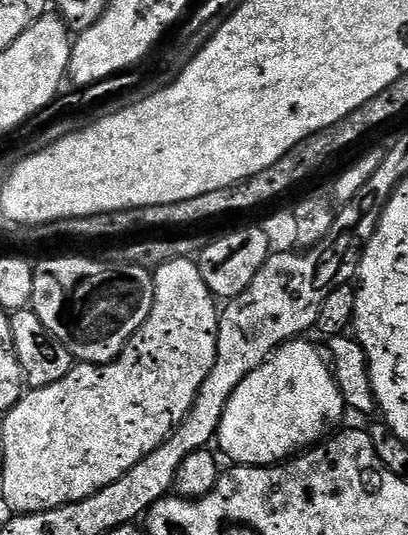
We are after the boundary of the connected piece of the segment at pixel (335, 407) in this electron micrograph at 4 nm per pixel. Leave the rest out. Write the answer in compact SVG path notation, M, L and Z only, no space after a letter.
M293 340L283 342L230 396L222 412L220 431L215 441L220 442L219 453L237 466L275 466L327 439L337 429L340 417L346 414L344 397L332 375L329 359L312 342Z

